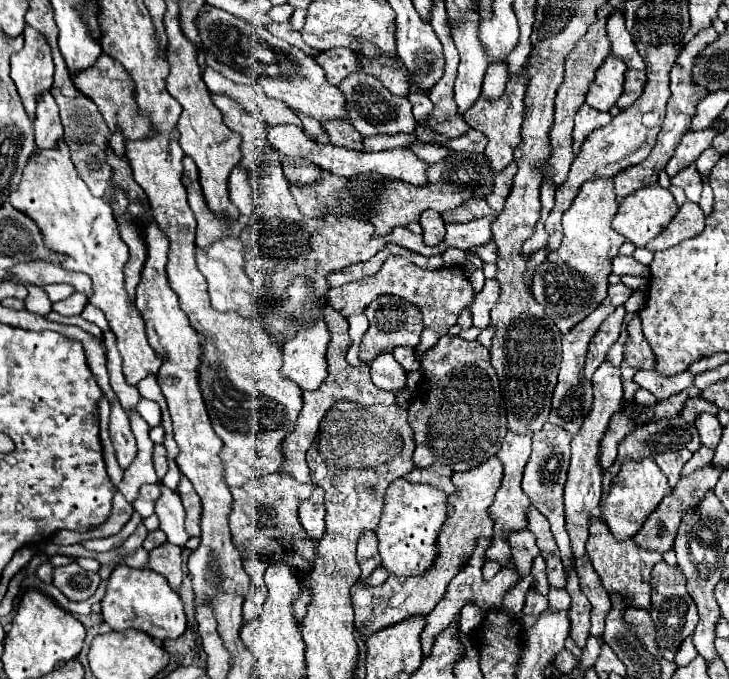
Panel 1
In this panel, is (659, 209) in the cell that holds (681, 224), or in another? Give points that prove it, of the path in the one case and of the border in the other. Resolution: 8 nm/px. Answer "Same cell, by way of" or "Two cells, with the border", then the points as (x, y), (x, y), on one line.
Two cells, with the border (646, 247), (648, 242), (651, 242), (668, 226), (679, 208)

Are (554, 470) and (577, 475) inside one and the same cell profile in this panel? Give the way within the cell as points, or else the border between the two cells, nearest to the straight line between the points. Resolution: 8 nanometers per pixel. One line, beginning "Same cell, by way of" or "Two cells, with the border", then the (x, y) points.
Two cells, with the border (574, 436), (571, 441), (571, 458), (569, 468), (567, 471), (565, 490), (563, 493), (563, 503), (565, 506), (565, 527), (569, 534), (572, 555)

